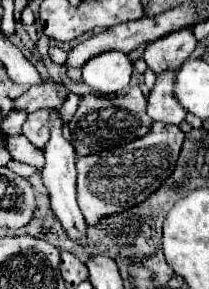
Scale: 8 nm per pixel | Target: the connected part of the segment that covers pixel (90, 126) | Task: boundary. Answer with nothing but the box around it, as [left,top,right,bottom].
[69,88,153,156]

